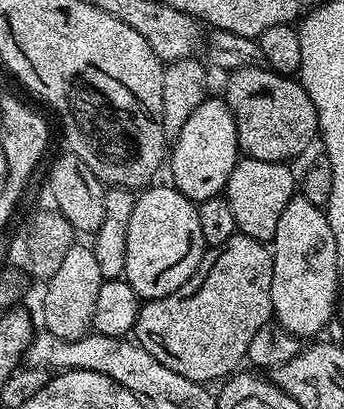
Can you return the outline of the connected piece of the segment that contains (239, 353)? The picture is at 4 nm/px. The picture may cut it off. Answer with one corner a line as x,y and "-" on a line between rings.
237,232
227,243
206,248
199,267
183,287
142,304
135,341
178,375
200,383
220,382
246,360
255,333
270,324
272,282
270,246

